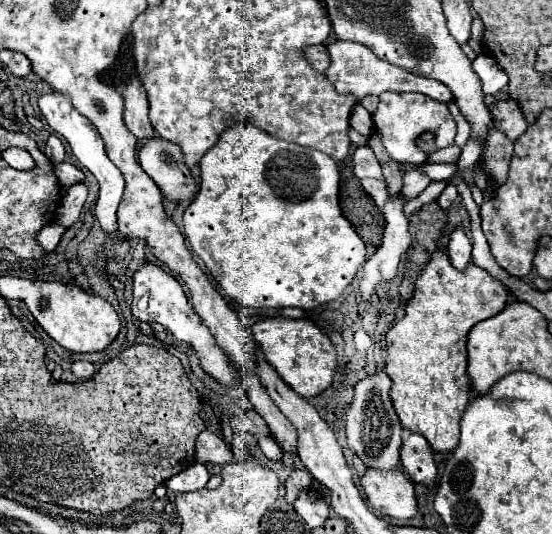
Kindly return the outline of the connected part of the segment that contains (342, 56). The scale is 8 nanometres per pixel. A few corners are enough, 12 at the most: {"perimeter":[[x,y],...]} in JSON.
{"perimeter":[[352,41],[326,45],[326,79],[360,103],[384,91],[424,93],[448,103],[452,91],[410,75]]}

